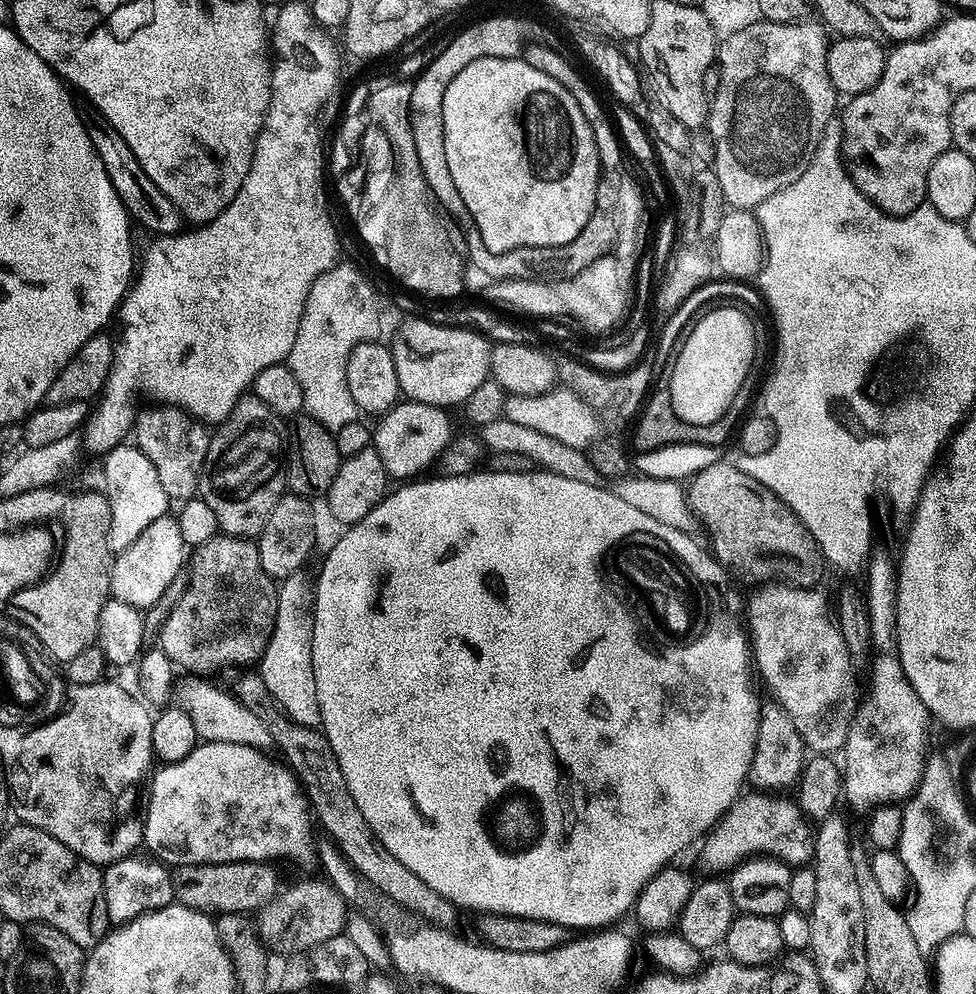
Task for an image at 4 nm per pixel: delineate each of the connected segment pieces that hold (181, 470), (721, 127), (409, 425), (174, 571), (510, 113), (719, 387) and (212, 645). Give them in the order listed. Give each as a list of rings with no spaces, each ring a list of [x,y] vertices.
[[[168,402],[161,403],[159,406],[161,408],[144,408],[135,413],[134,419],[134,437],[136,436],[136,440],[134,439],[135,447],[138,447],[142,450],[142,454],[146,454],[146,458],[150,458],[150,462],[154,462],[154,470],[158,470],[158,479],[162,482],[162,490],[166,490],[166,494],[168,495],[169,501],[172,502],[183,502],[186,500],[193,499],[197,495],[199,486],[200,486],[200,471],[202,470],[202,466],[206,462],[206,450],[208,449],[208,442],[210,439],[209,429],[206,427],[203,420],[198,420],[196,417],[192,416],[191,413],[185,411],[183,408],[179,408],[177,406],[173,406]]]
[[[761,19],[756,24],[746,27],[746,30],[741,30],[738,34],[733,34],[730,38],[719,41],[718,72],[720,68],[720,81],[716,84],[716,92],[714,88],[710,96],[706,131],[712,138],[712,160],[718,178],[718,186],[724,195],[724,203],[729,209],[754,210],[762,202],[766,202],[766,198],[770,198],[770,194],[778,194],[778,190],[790,186],[790,182],[798,182],[798,178],[802,178],[802,174],[806,174],[806,170],[812,164],[814,154],[824,137],[826,126],[837,115],[838,104],[836,108],[836,100],[838,101],[838,93],[830,82],[830,74],[826,70],[826,54],[830,40],[829,37],[824,37],[824,34],[826,35],[825,29],[819,23],[816,23],[817,25],[812,23],[779,24],[778,22]]]
[[[417,400],[397,402],[397,404],[379,417],[372,434],[372,444],[382,458],[389,477],[396,482],[408,482],[419,477],[428,467],[435,465],[440,456],[448,449],[454,439],[452,420],[443,408],[423,404]]]
[[[175,515],[158,518],[142,530],[133,545],[115,555],[111,570],[112,596],[122,602],[130,602],[130,606],[141,610],[154,607],[179,574],[183,562],[185,565],[187,548]]]
[[[482,57],[470,62],[468,66],[452,82],[446,90],[445,104],[442,106],[442,118],[445,119],[445,156],[458,188],[474,223],[482,234],[487,250],[495,254],[508,254],[519,247],[558,247],[577,237],[578,232],[586,225],[595,206],[595,192],[598,190],[600,176],[599,152],[596,149],[595,136],[591,126],[579,109],[579,104],[571,97],[570,91],[544,74],[542,70],[534,70],[523,58],[507,60],[506,58]]]
[[[723,308],[689,327],[682,350],[671,361],[672,377],[666,389],[678,418],[691,424],[714,422],[737,403],[736,395],[756,360],[756,328],[750,317],[737,308]]]
[[[218,534],[210,542],[199,545],[195,549],[195,556],[191,557],[190,566],[192,562],[192,576],[190,582],[184,593],[176,600],[176,605],[168,612],[168,617],[164,620],[164,625],[160,628],[160,640],[158,646],[171,658],[172,663],[184,668],[214,668],[216,666],[224,666],[226,664],[240,664],[236,666],[248,666],[251,662],[259,661],[260,655],[264,653],[264,647],[268,644],[268,639],[272,633],[274,626],[274,618],[276,617],[276,582],[266,574],[262,569],[261,556],[258,554],[256,544],[248,538],[225,536]]]

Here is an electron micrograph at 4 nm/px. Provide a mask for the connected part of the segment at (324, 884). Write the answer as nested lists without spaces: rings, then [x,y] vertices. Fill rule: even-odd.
[[[304,880],[293,888],[287,888],[267,904],[259,913],[260,918],[258,916],[259,934],[268,950],[285,954],[307,953],[345,931],[350,909],[342,894],[338,894],[327,880]]]

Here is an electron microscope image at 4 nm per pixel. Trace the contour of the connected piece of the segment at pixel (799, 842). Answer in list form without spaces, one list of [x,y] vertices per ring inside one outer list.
[[[752,794],[756,796],[748,796],[745,795],[743,798],[737,799],[736,803],[732,805],[731,808],[725,812],[724,817],[722,817],[719,822],[717,822],[715,828],[711,829],[703,837],[702,845],[704,844],[704,849],[701,850],[700,856],[704,859],[704,864],[706,867],[709,868],[709,873],[712,874],[724,874],[727,873],[729,870],[736,867],[737,864],[743,863],[744,860],[747,858],[753,857],[755,854],[769,854],[770,856],[780,859],[784,861],[785,864],[789,866],[804,866],[809,863],[813,859],[814,856],[814,832],[813,829],[809,826],[809,823],[806,821],[804,814],[802,814],[799,805],[796,802],[793,802],[791,799],[788,800],[780,800],[778,798],[766,795],[766,794]]]

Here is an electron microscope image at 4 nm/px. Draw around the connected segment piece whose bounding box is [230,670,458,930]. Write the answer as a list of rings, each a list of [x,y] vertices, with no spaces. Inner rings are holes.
[[[240,670],[232,680],[230,691],[232,695],[246,706],[246,710],[254,710],[262,722],[268,724],[268,729],[272,735],[273,745],[284,751],[284,756],[288,759],[287,767],[294,773],[296,780],[315,819],[325,828],[327,839],[332,840],[340,848],[340,853],[354,866],[354,870],[366,882],[370,882],[379,892],[386,894],[398,906],[407,909],[421,920],[435,924],[437,928],[455,929],[457,907],[451,904],[442,894],[430,890],[422,878],[410,874],[386,846],[370,830],[370,822],[366,822],[366,817],[362,815],[362,810],[358,810],[358,802],[354,802],[354,794],[350,794],[350,786],[346,786],[346,778],[342,778],[342,766],[338,766],[338,758],[334,758],[334,750],[328,748],[328,740],[323,731],[313,728],[301,728],[298,724],[293,724],[291,720],[285,718],[280,710],[273,703],[266,690],[265,683],[262,682],[259,671]]]

